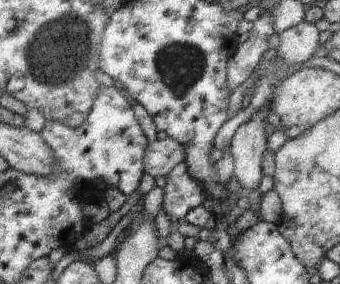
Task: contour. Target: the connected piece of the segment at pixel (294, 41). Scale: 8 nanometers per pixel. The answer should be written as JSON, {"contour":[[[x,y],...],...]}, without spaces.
{"contour":[[[303,20],[299,25],[279,35],[278,60],[286,64],[300,65],[312,59],[320,43],[320,31],[316,24]]]}

